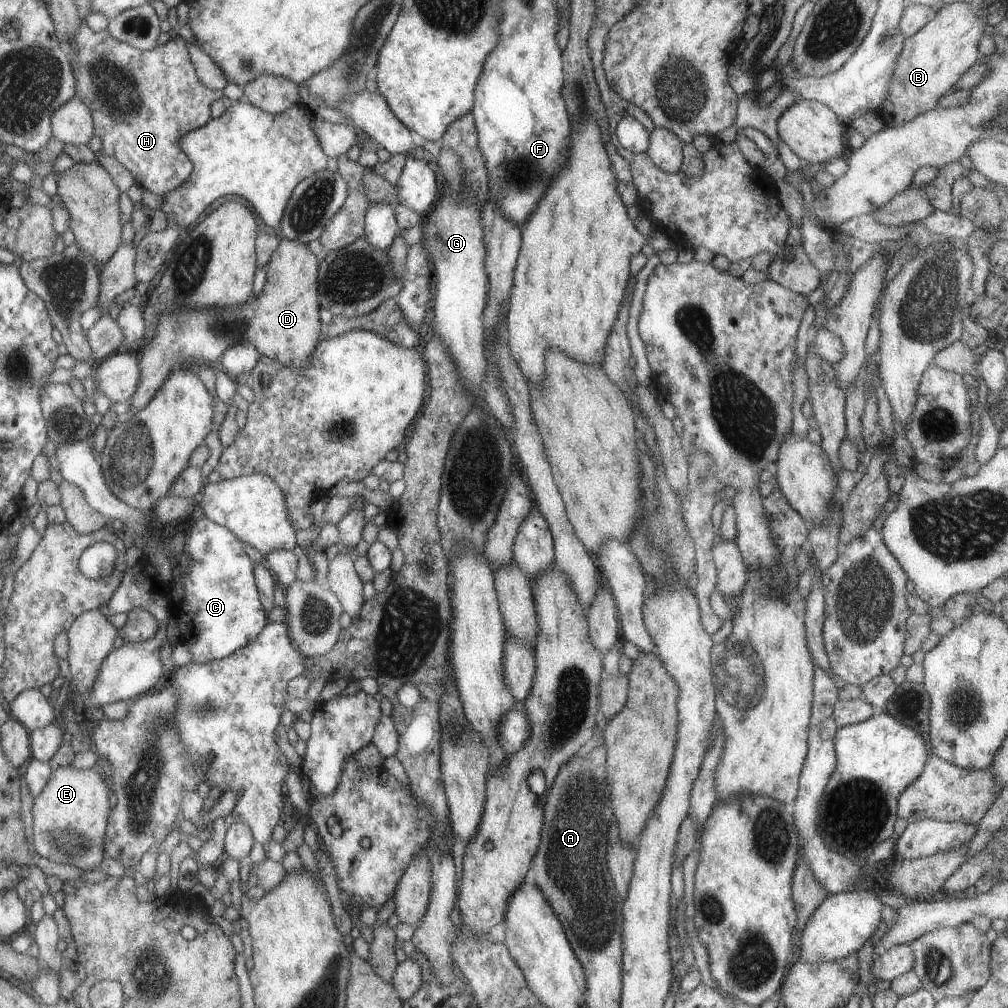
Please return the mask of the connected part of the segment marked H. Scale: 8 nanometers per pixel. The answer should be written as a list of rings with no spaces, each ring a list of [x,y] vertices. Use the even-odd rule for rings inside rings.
[[[81,19],[75,38],[71,38],[71,44],[64,47],[75,78],[76,97],[90,110],[94,136],[101,142],[102,151],[125,166],[137,185],[162,197],[165,192],[183,184],[192,169],[191,162],[179,148],[179,138],[203,126],[210,119],[211,102],[223,97],[220,90],[207,88],[197,80],[185,41],[178,36],[172,39],[163,46],[141,52],[115,40],[107,30],[93,32],[85,19]]]

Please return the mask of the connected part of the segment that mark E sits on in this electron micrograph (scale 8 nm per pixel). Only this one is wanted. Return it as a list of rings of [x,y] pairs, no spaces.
[[[71,764],[52,770],[43,790],[33,798],[33,850],[41,858],[65,863],[83,872],[95,869],[103,860],[104,832],[110,812],[108,795],[111,793],[97,773],[97,765],[77,770]]]

